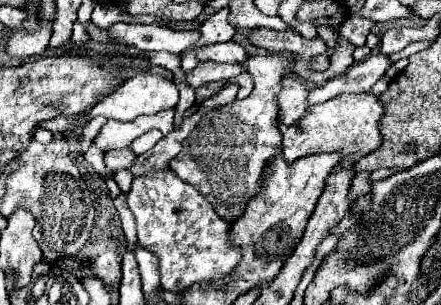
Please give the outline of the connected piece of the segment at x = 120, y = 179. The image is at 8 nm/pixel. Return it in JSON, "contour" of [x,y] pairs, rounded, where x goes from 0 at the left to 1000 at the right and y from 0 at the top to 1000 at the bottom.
{"contour":[[[268,557],[268,564],[263,564],[263,584],[259,584],[259,590],[263,590],[263,603],[272,610],[272,623],[277,623],[281,636],[286,636],[286,630],[295,623],[299,584],[304,584],[304,577],[299,577],[299,564],[295,564],[295,557]]]}

